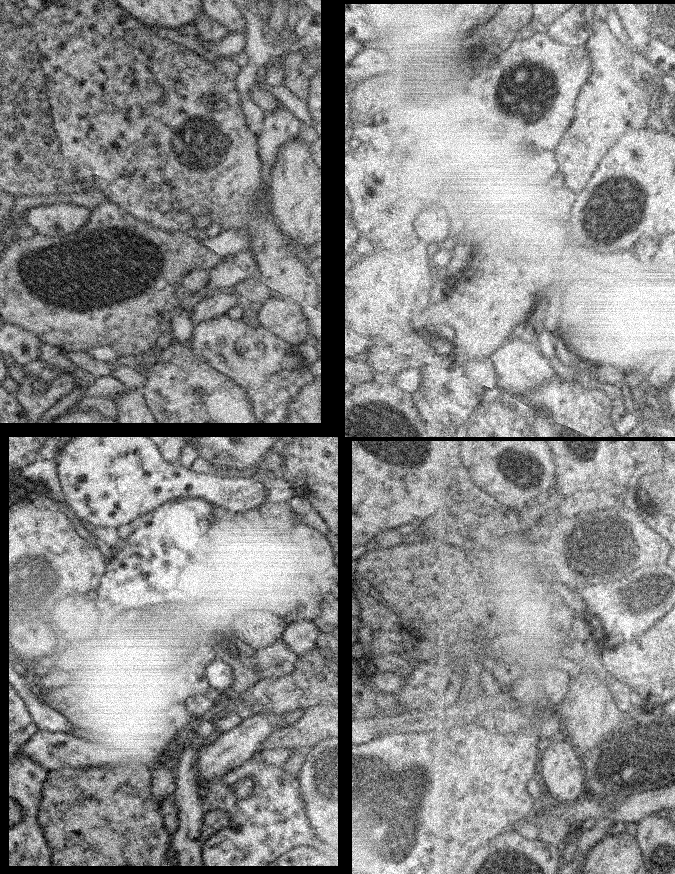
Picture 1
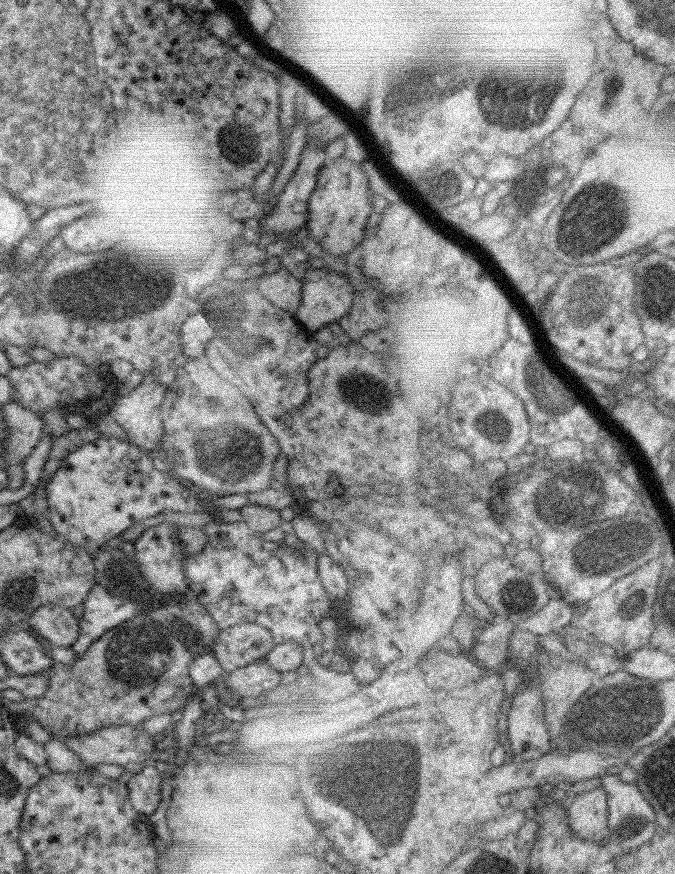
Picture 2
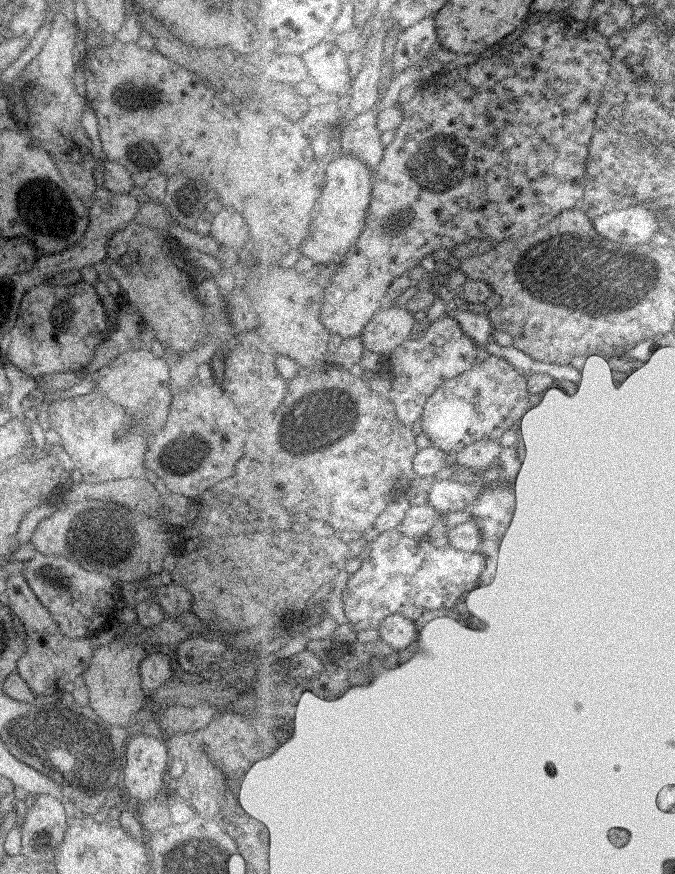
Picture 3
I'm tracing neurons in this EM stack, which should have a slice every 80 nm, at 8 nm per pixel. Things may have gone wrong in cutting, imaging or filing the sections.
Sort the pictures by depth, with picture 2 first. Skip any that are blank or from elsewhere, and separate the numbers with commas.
2, 1, 3

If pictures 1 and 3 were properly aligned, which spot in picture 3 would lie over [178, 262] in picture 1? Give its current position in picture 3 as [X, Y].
[498, 267]

